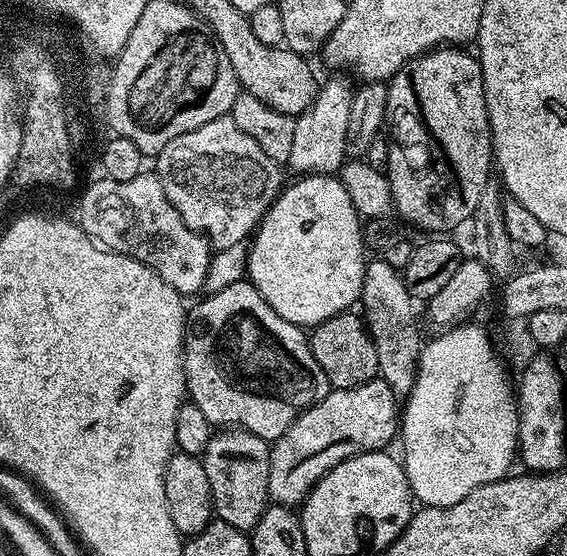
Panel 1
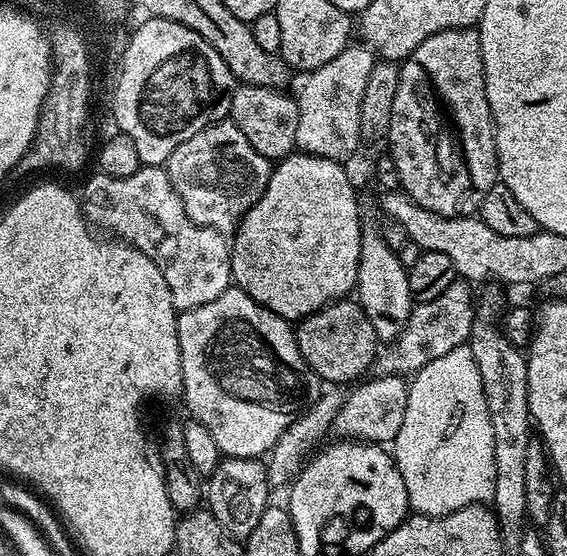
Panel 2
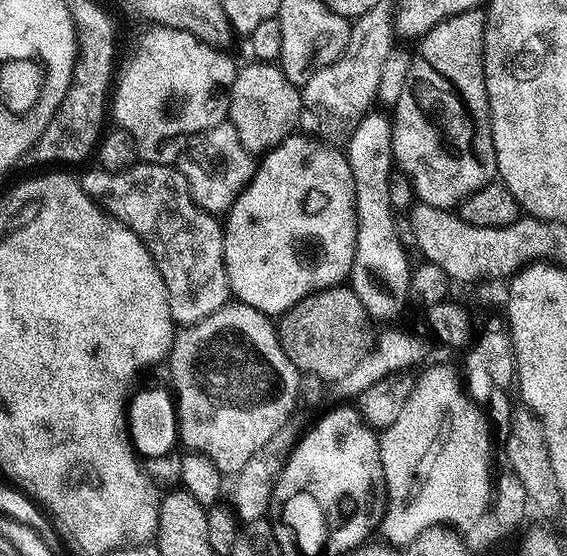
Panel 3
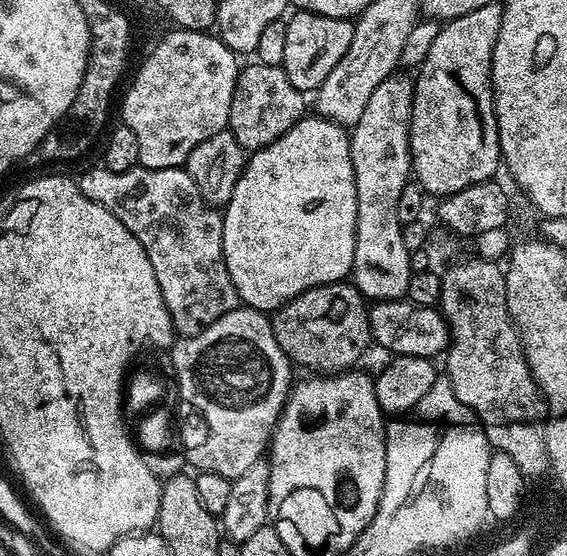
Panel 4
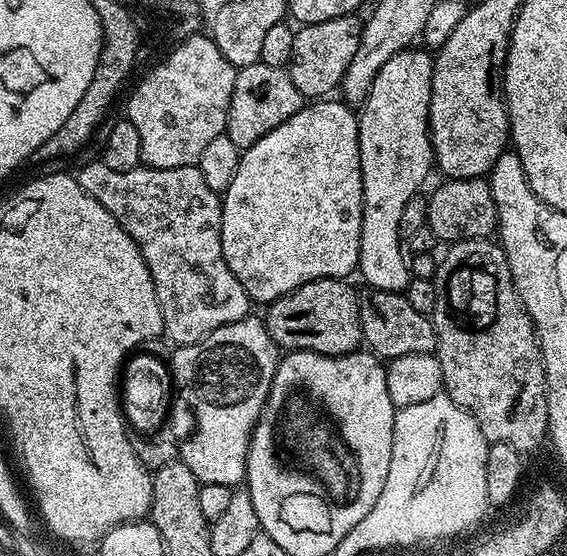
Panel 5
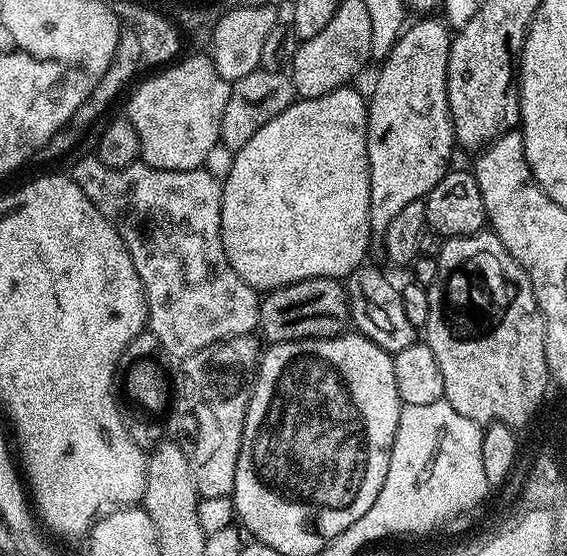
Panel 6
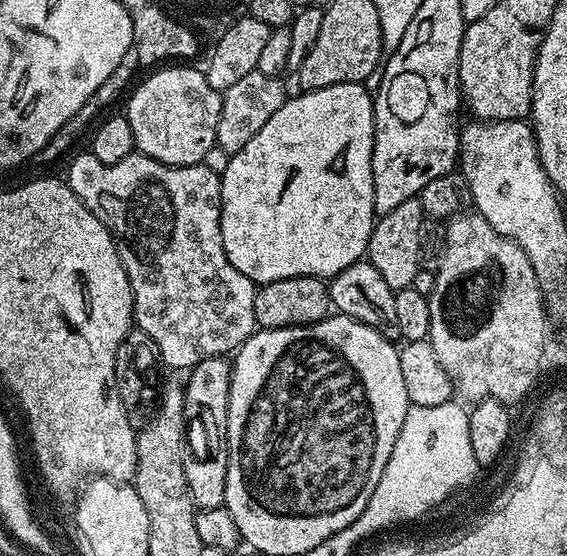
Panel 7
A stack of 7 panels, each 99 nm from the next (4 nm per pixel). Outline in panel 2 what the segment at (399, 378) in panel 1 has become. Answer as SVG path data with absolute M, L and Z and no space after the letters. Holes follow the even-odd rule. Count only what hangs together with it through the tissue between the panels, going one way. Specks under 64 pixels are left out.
M365 219L360 225L360 261L354 292L366 318L370 318L370 326L374 326L377 341L395 340L410 318L414 301L408 285L408 269L402 266L398 253L386 246L377 221Z

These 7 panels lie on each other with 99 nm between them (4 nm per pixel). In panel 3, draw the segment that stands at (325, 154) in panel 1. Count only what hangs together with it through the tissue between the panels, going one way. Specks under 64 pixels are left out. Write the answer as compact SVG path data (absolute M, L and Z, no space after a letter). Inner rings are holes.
M384 2L374 6L366 14L355 17L346 50L333 64L318 70L318 74L314 74L314 78L310 78L302 86L298 125L301 133L333 146L352 137L358 122L373 111L376 104L382 65L386 62L386 54L390 54L394 47L393 20L393 11Z

